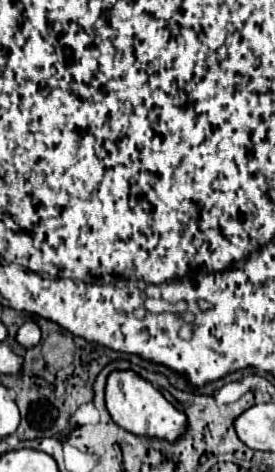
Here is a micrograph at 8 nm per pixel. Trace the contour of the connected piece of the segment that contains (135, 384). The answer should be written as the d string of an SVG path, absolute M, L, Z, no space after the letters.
M114 370L106 378L106 388L104 388L104 400L106 400L106 410L110 412L112 420L132 432L132 434L142 434L142 436L156 436L162 440L176 440L180 434L186 430L186 416L178 408L174 408L148 380L144 380L140 374L134 370Z

